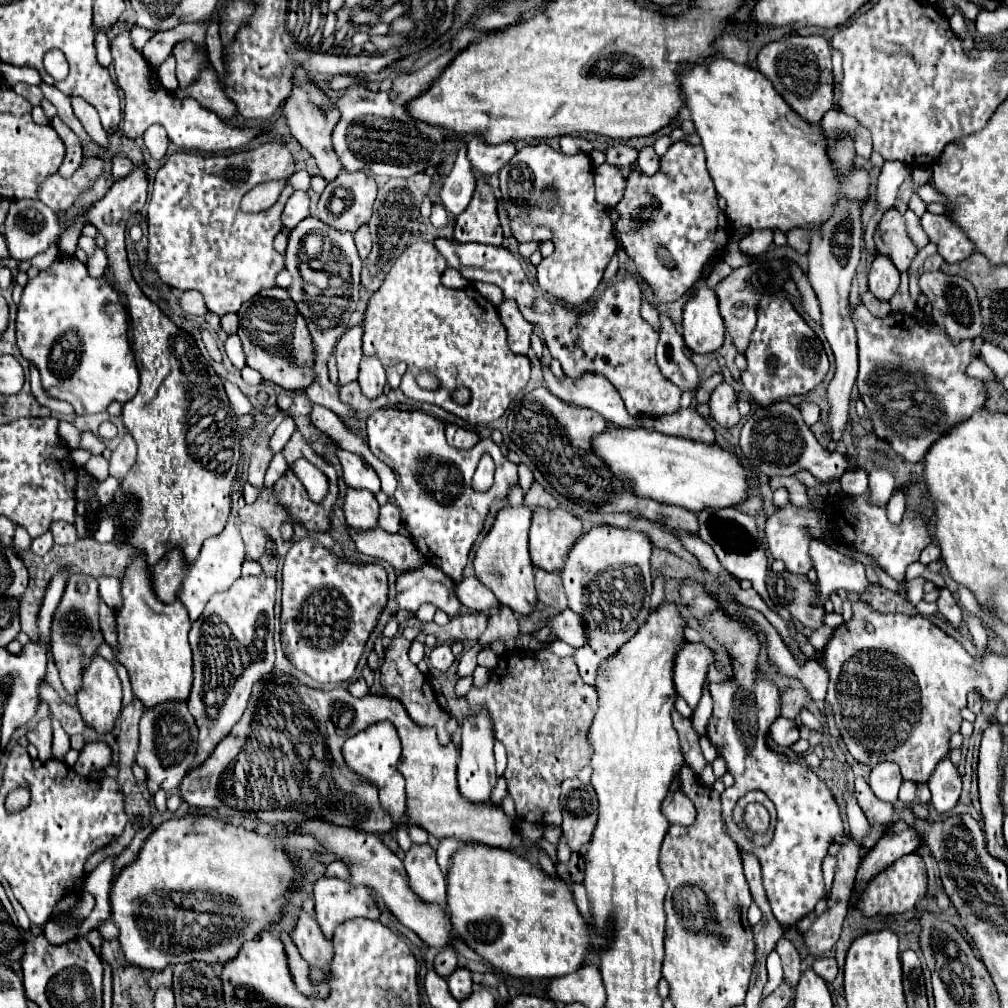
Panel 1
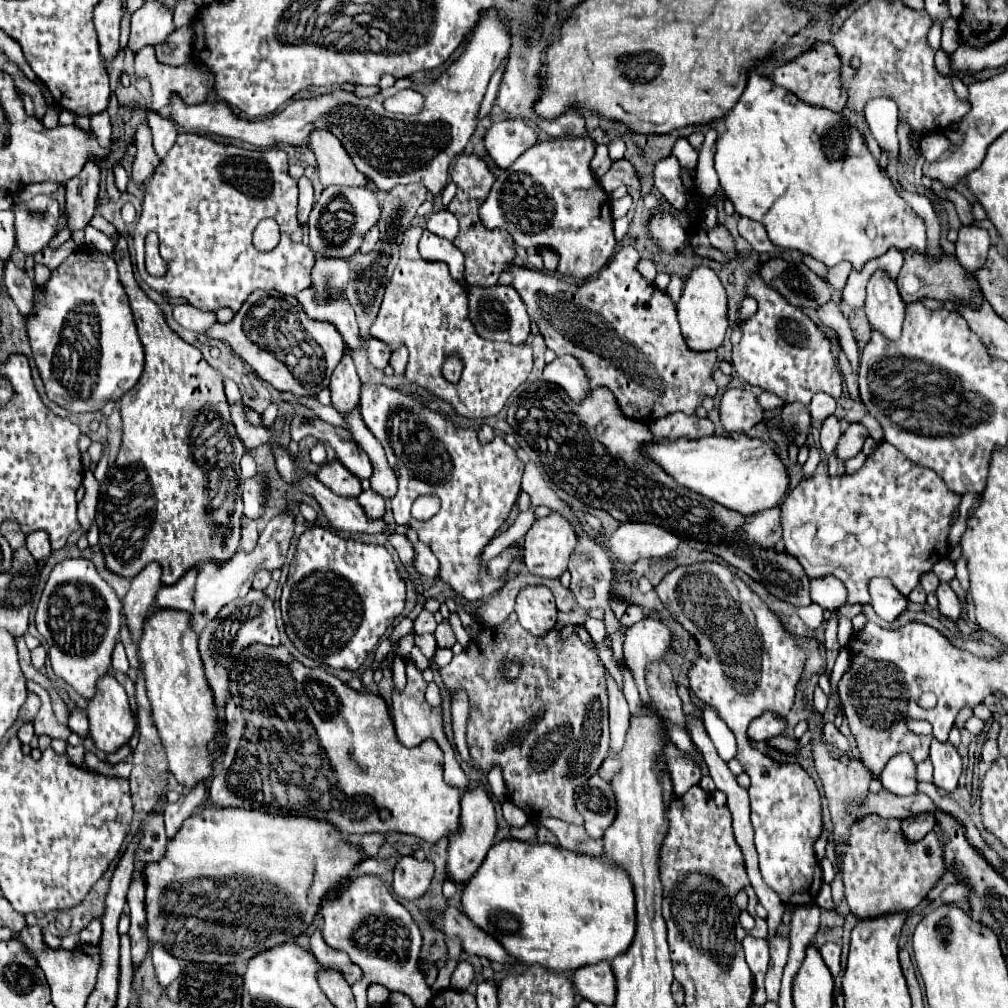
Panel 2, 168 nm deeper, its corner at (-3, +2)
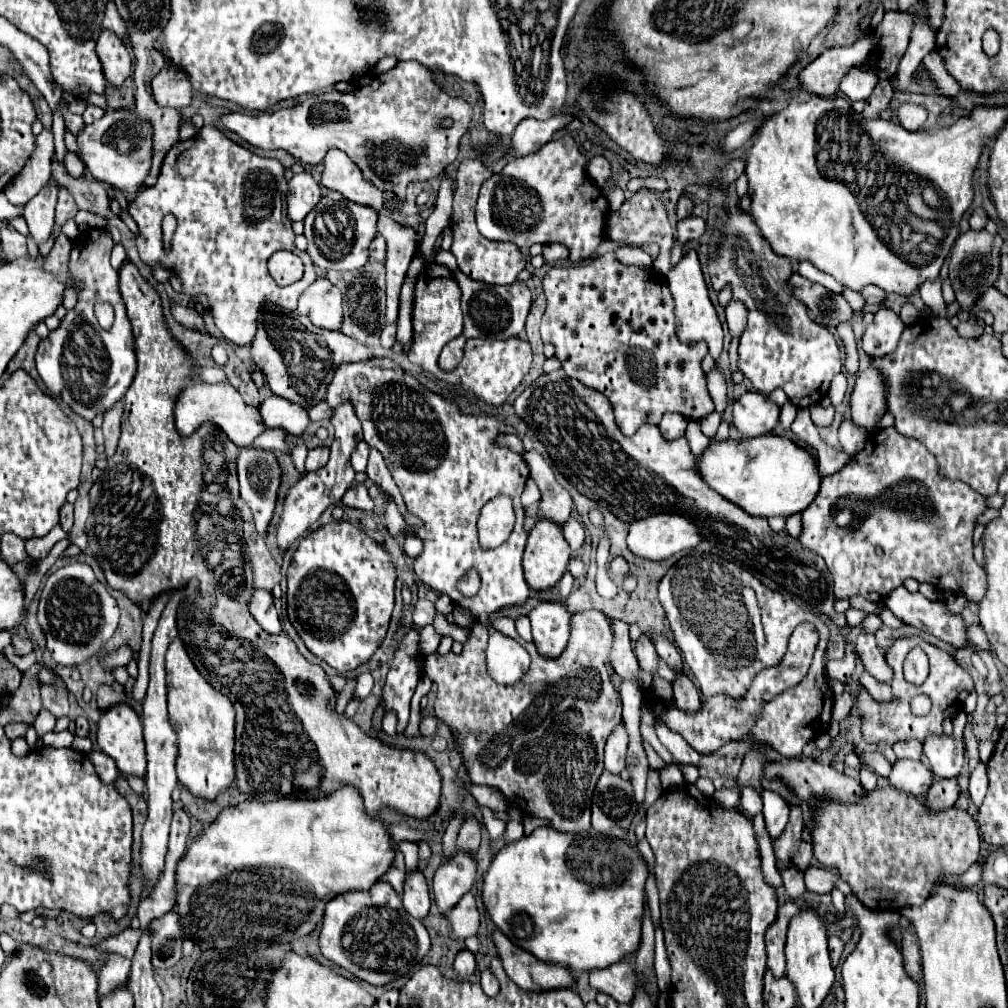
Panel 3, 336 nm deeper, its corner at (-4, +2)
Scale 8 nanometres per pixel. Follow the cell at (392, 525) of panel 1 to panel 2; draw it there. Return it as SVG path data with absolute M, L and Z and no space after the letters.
M367 489L359 495L359 505L365 509L365 513L371 517L371 519L379 519L385 515L385 499L379 497L373 489Z

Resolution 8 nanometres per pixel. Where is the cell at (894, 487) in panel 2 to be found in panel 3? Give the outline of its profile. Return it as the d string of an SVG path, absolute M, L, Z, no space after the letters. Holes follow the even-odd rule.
M888 427L888 429L880 429L876 433L872 433L864 445L864 449L860 453L856 453L856 457L850 459L850 463L840 469L834 475L822 477L822 485L820 491L816 495L816 499L812 501L812 505L808 509L802 511L802 521L804 521L804 531L800 537L800 543L804 547L808 547L810 551L818 553L826 565L828 571L832 573L834 579L834 595L836 599L842 597L852 597L852 595L860 595L868 601L882 601L892 589L900 587L908 577L914 577L920 583L932 583L936 585L936 589L942 591L952 591L952 593L962 593L966 599L978 603L982 601L984 593L986 593L986 573L982 567L978 567L978 563L974 561L974 543L972 543L972 531L974 531L974 523L976 519L986 511L986 497L982 497L980 493L976 493L974 489L968 489L968 485L960 483L960 481L948 481L946 477L940 477L938 465L936 465L936 457L932 457L932 453L928 453L928 449L924 449L924 445L920 445L918 441L914 441L912 437L902 437L902 433L896 431L896 427ZM884 497L892 497L892 507L884 503ZM838 515L848 515L848 523L846 525L838 525Z

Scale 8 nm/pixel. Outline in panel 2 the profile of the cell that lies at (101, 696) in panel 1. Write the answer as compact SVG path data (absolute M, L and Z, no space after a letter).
M103 675L103 679L97 681L97 691L95 691L93 699L89 699L89 705L87 705L87 717L89 717L89 735L95 741L95 747L105 753L111 753L111 751L119 749L121 745L129 743L129 739L135 731L133 711L129 707L127 693L113 675Z

